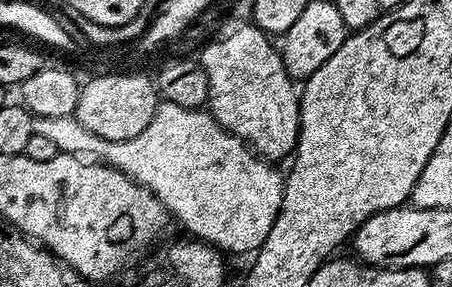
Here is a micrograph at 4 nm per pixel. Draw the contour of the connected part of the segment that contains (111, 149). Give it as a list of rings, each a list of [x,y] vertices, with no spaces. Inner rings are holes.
[[[161,101],[156,108],[156,115],[130,140],[102,140],[78,124],[75,116],[35,116],[32,120],[32,132],[46,136],[54,143],[54,148],[62,154],[79,154],[92,160],[106,162],[114,169],[129,174],[135,182],[141,182],[153,190],[169,211],[189,230],[193,239],[207,242],[221,252],[229,246],[249,246],[252,252],[270,236],[274,220],[280,211],[284,195],[284,178],[276,171],[275,165],[269,164],[259,154],[245,146],[240,139],[228,133],[218,125],[211,113],[203,109],[187,110],[178,108],[178,104]]]

